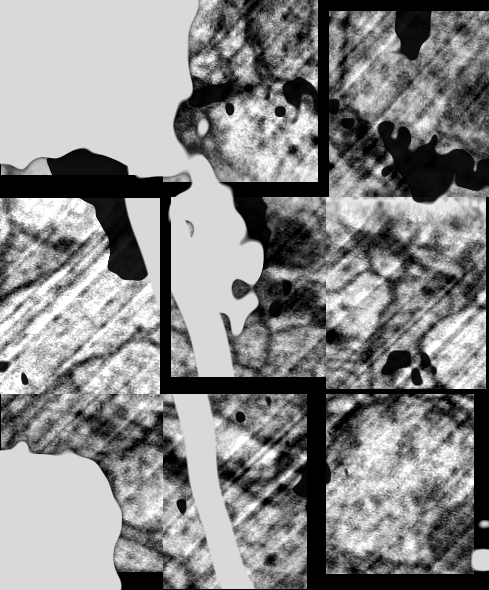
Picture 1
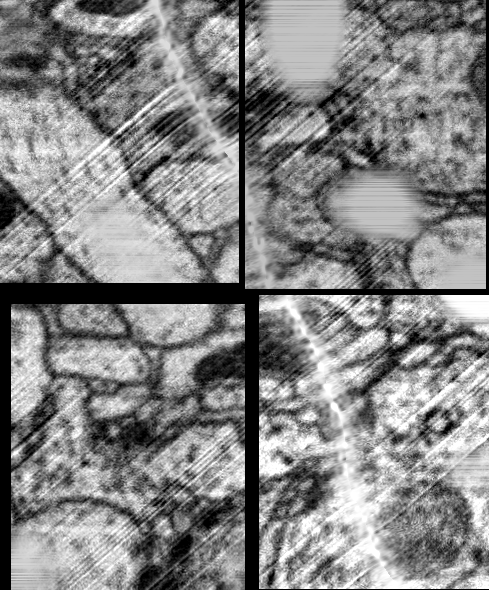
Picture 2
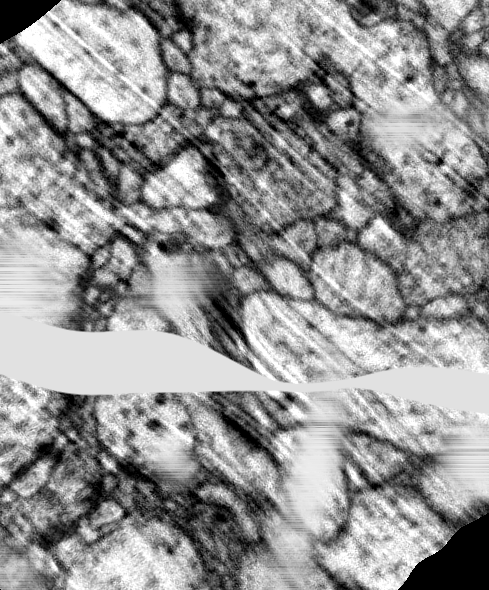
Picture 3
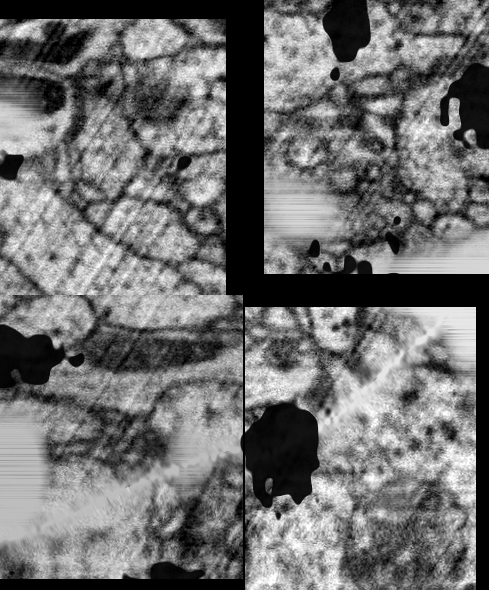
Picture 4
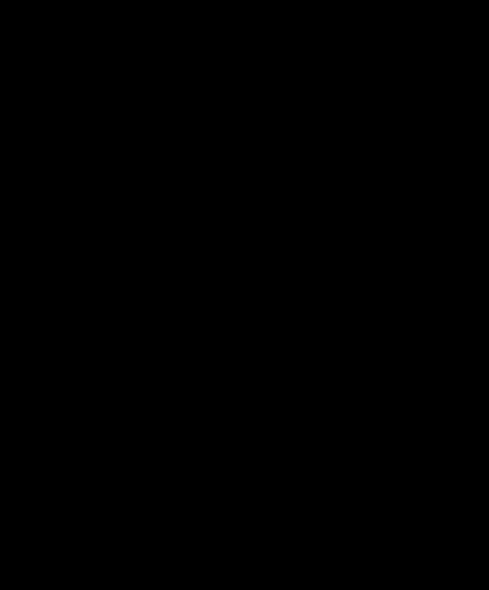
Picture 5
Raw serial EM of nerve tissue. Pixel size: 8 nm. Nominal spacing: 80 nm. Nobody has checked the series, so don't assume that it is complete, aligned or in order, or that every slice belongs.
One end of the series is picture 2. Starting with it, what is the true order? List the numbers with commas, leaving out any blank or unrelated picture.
2, 1, 3, 4

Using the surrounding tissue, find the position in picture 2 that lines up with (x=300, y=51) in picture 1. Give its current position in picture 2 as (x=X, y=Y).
(x=238, y=543)

